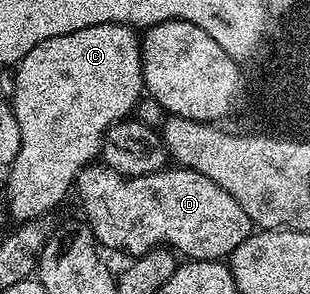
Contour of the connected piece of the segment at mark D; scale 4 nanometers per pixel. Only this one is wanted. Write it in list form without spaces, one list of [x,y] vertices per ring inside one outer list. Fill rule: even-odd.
[[[95,162],[78,175],[76,196],[77,192],[82,199],[81,215],[85,223],[90,225],[95,241],[103,249],[127,252],[130,258],[143,256],[151,248],[165,246],[181,254],[186,260],[222,260],[229,257],[236,246],[240,246],[240,242],[252,235],[248,214],[244,214],[240,202],[236,202],[232,194],[220,190],[220,186],[212,182],[212,178],[204,178],[204,174],[181,166],[167,166],[161,172],[153,172],[147,176],[122,176],[119,172],[113,172]]]

